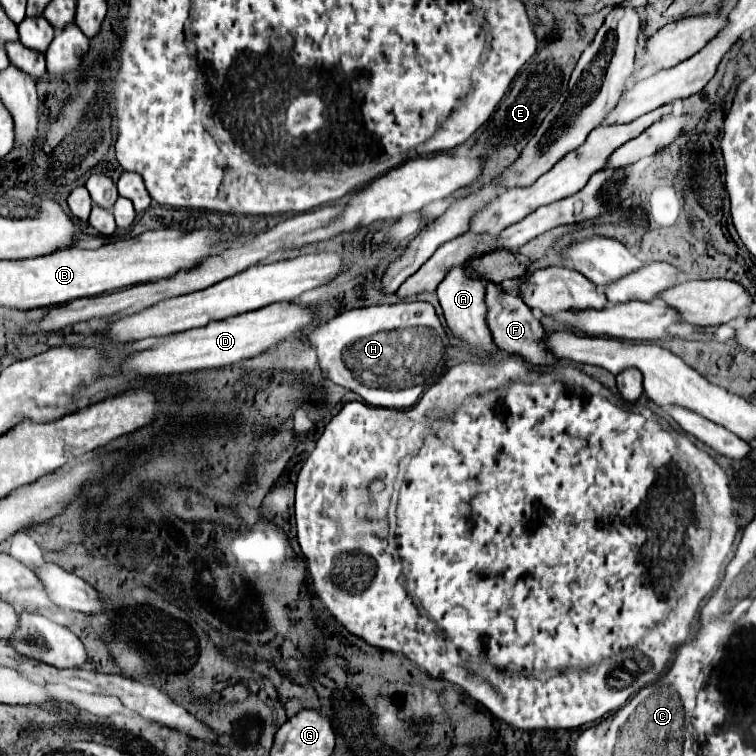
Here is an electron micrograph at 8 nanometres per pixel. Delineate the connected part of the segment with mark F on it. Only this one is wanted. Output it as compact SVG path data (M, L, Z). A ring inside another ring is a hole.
M487 283L487 293L485 293L485 303L487 303L487 323L493 333L495 345L511 355L519 355L531 365L553 365L557 359L551 355L547 343L545 343L545 329L541 321L537 321L531 315L531 309L523 303L523 299L517 293L507 293L495 283Z

